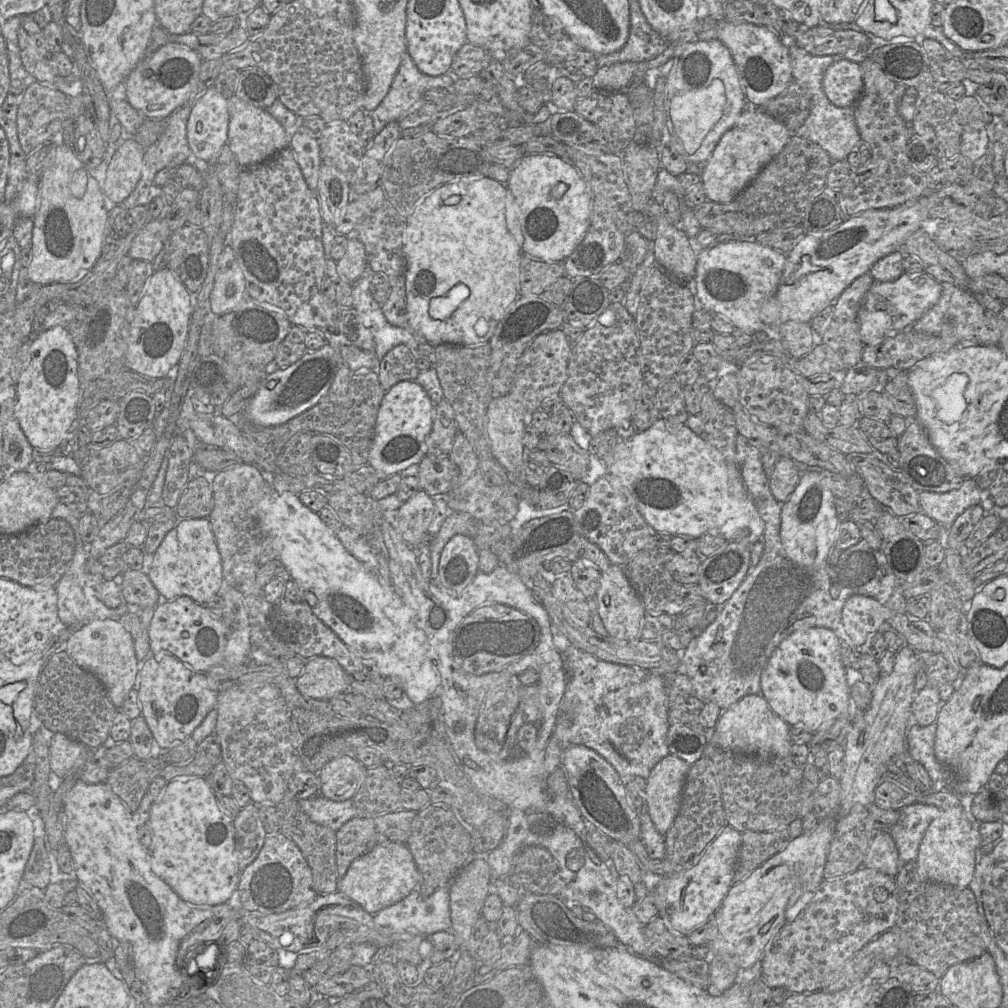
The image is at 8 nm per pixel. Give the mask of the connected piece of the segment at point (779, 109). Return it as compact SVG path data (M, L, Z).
M792 80L783 93L763 107L751 107L764 110L795 133L810 113L811 95L803 85Z

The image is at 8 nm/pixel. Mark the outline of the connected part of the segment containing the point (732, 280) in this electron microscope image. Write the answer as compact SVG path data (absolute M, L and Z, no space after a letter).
M730 241L698 249L693 280L695 296L702 308L729 320L735 328L749 333L763 331L760 318L763 303L775 294L780 282L786 254L756 241Z

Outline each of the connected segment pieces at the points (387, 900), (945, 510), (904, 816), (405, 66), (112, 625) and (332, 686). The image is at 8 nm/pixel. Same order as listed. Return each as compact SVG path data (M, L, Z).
M385 842L354 860L339 881L339 891L374 915L417 889L422 882L413 855L406 844Z
M965 478L962 484L948 492L918 492L921 512L948 529L955 519L967 508L978 505L983 500L975 478Z
M911 803L896 810L899 811L899 819L889 833L898 850L899 872L904 864L915 861L926 829L942 810L937 806L924 803Z
M405 52L387 95L370 114L375 135L388 123L400 121L404 115L415 110L426 91L450 88L455 80L450 72L440 76L423 74Z
M97 619L76 627L65 645L65 651L81 668L95 675L119 710L134 687L141 663L137 660L132 635L119 620Z
M316 656L305 661L296 686L304 696L330 700L348 691L352 680L335 659Z

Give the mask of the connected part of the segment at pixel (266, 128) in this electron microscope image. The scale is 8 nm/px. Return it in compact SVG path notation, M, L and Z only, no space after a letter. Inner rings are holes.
M234 95L228 99L228 110L230 119L227 144L242 169L260 164L289 146L283 126L266 109L255 107Z

